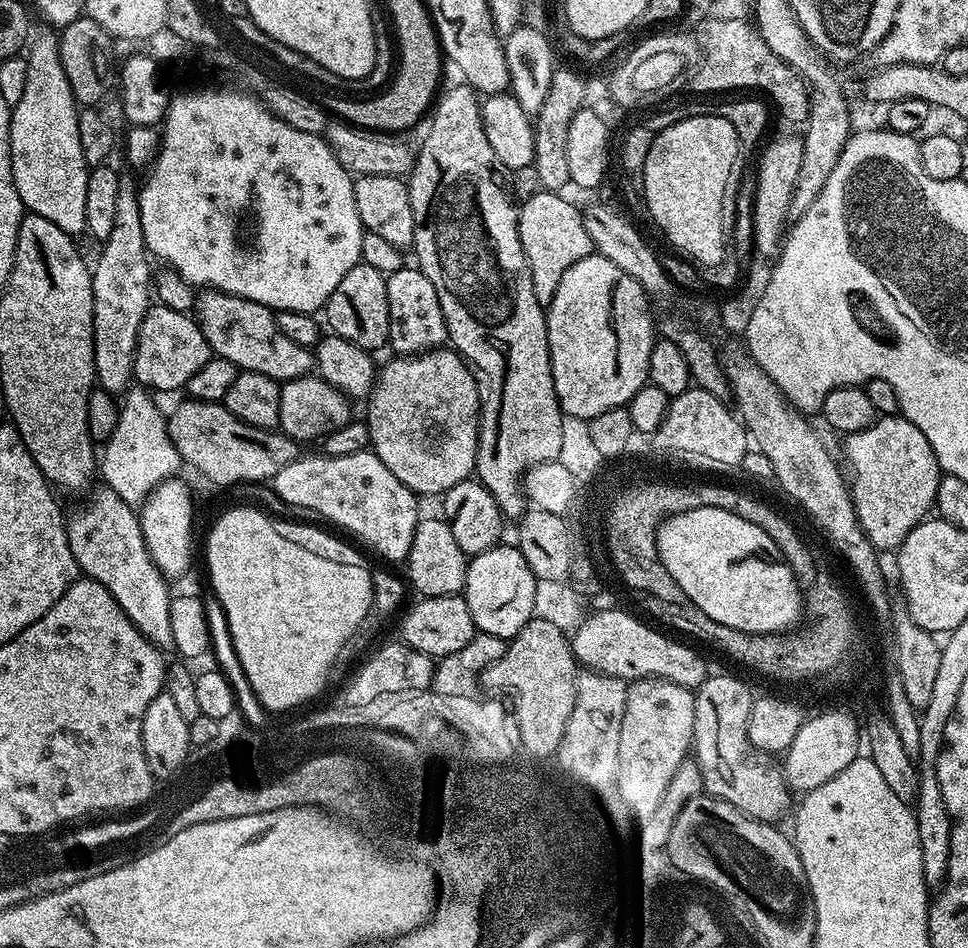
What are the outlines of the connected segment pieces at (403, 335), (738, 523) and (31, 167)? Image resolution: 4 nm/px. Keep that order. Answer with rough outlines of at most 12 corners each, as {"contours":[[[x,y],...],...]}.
{"contours":[[[419,267],[386,276],[388,344],[401,357],[448,340]],[[714,508],[660,521],[691,605],[752,635],[805,611],[778,546]],[[57,33],[26,49],[11,105],[14,190],[73,238],[90,166]]]}

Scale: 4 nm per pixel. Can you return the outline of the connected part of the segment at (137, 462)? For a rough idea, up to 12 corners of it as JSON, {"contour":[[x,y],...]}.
{"contour":[[123,393],[98,460],[122,502],[143,504],[182,468],[153,393]]}

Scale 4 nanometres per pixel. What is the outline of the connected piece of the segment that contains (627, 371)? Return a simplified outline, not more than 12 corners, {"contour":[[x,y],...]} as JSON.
{"contour":[[593,254],[546,315],[565,417],[648,383],[650,297]]}

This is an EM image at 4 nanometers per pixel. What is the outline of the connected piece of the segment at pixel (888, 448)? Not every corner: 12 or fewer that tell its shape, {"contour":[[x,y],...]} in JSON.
{"contour":[[902,415],[843,437],[857,522],[877,550],[933,511],[942,477]]}

